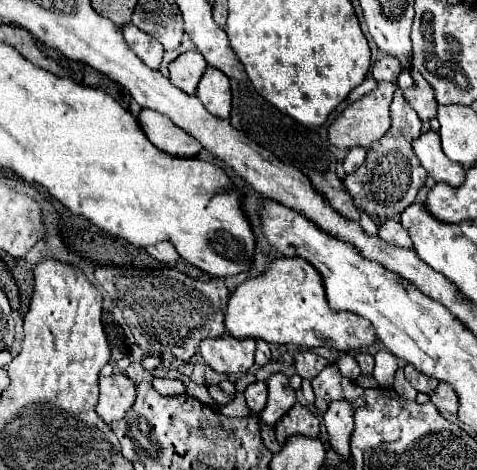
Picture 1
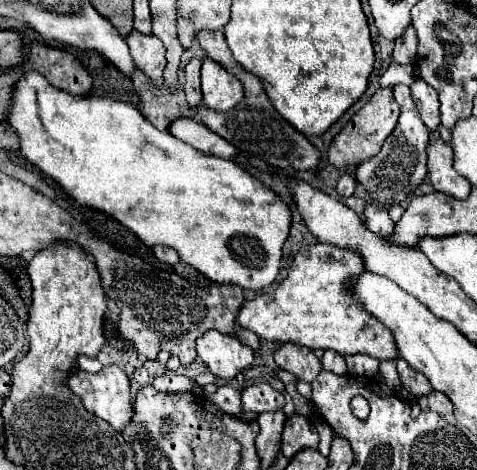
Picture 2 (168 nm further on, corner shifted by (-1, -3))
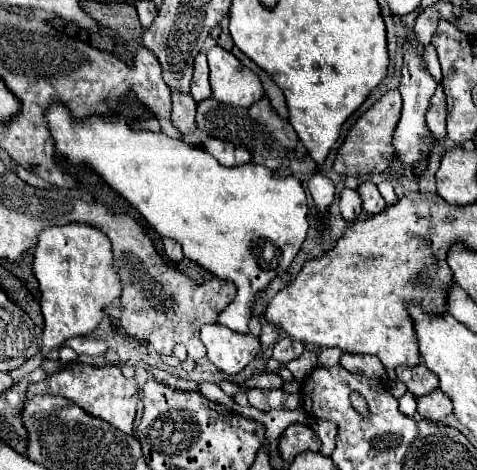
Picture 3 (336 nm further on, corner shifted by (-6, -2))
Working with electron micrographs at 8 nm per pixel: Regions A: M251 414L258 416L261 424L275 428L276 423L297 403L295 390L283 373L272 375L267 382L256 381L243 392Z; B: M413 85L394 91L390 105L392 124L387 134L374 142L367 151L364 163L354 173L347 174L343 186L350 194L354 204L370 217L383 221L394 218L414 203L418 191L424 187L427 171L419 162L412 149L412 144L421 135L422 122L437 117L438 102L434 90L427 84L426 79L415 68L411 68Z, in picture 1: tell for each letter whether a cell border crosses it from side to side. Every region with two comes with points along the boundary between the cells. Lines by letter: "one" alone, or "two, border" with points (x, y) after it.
A: two, border (267, 382), (267, 399), (258, 415)
B: two, border (403, 90), (402, 94), (405, 101), (422, 121)

